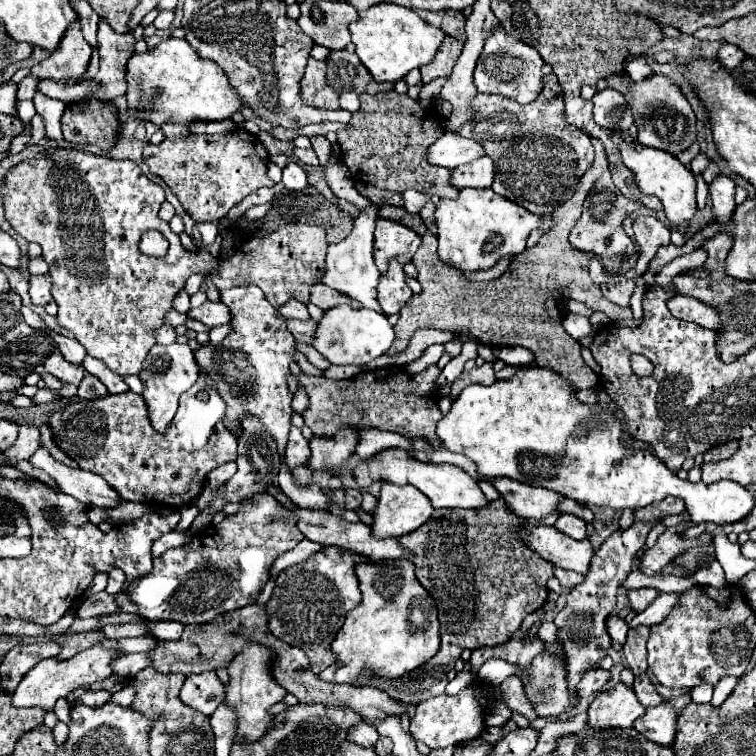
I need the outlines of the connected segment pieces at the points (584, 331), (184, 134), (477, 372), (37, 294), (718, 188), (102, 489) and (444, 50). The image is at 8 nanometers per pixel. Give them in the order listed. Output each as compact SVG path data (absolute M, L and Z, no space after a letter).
M567 314L565 320L563 320L563 326L565 330L575 338L575 340L581 340L585 336L593 338L595 334L599 334L599 328L595 328L589 318L581 316L581 314Z
M167 124L167 128L161 128L163 130L163 134L165 134L165 138L169 136L169 138L189 138L189 128L185 128L185 126L181 126L181 124Z
M485 362L483 366L475 366L471 372L463 372L453 384L451 384L451 400L455 400L459 394L461 394L461 390L465 388L465 386L469 386L469 384L485 384L485 386L489 386L489 384L493 384L495 382L495 374L493 374L493 364L491 362Z
M43 274L43 276L31 276L29 278L29 294L31 294L31 300L33 304L37 306L45 306L47 302L53 300L51 296L51 278L49 274Z
M719 176L713 178L713 182L709 184L709 196L715 208L715 220L717 222L727 222L733 214L735 208L735 182L729 176Z
M43 446L37 448L37 452L29 458L29 462L35 468L45 470L57 482L57 488L61 492L75 496L85 506L113 508L121 502L117 492L99 474L87 472L87 470L81 470L81 468L69 468L69 466L57 462L49 454L49 450L45 450Z
M445 36L439 52L435 54L433 62L429 62L427 66L421 66L421 74L423 74L423 82L431 82L439 76L449 76L459 54L463 50L463 42L459 42L457 38L453 36Z

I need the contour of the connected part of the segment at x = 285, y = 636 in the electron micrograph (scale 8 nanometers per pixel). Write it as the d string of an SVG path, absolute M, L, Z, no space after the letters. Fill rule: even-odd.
M325 546L309 560L283 570L277 576L277 588L267 602L267 618L271 632L283 642L305 650L315 674L329 668L335 658L329 652L333 634L343 626L343 620L353 606L361 602L361 590L353 564L361 560L359 554L341 550L339 546Z

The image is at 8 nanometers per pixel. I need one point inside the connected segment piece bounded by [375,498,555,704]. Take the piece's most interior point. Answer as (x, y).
(473, 562)

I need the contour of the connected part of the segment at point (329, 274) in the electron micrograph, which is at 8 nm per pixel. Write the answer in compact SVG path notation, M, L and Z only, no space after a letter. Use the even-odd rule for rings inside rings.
M373 202L369 204L369 208L363 208L359 212L359 218L353 224L353 232L339 244L331 244L327 248L327 266L323 276L323 284L347 294L349 298L357 300L361 306L373 308L373 310L381 310L377 302L377 282L381 274L373 262L373 232L375 232L377 210L379 208Z

